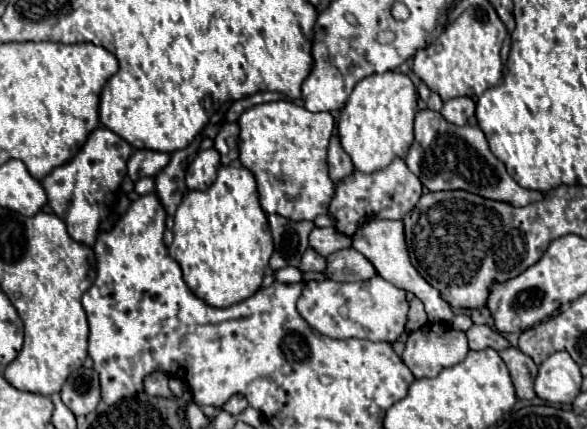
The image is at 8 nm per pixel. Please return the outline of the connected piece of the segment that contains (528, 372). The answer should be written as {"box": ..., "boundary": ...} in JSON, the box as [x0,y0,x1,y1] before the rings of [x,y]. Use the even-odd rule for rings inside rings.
{"box":[501,347,537,399],"boundary":[[[511,347],[501,351],[501,359],[507,363],[517,397],[519,399],[533,399],[535,391],[533,391],[533,383],[535,383],[535,373],[537,373],[537,365],[531,361],[531,357],[527,357],[521,349]]]}

